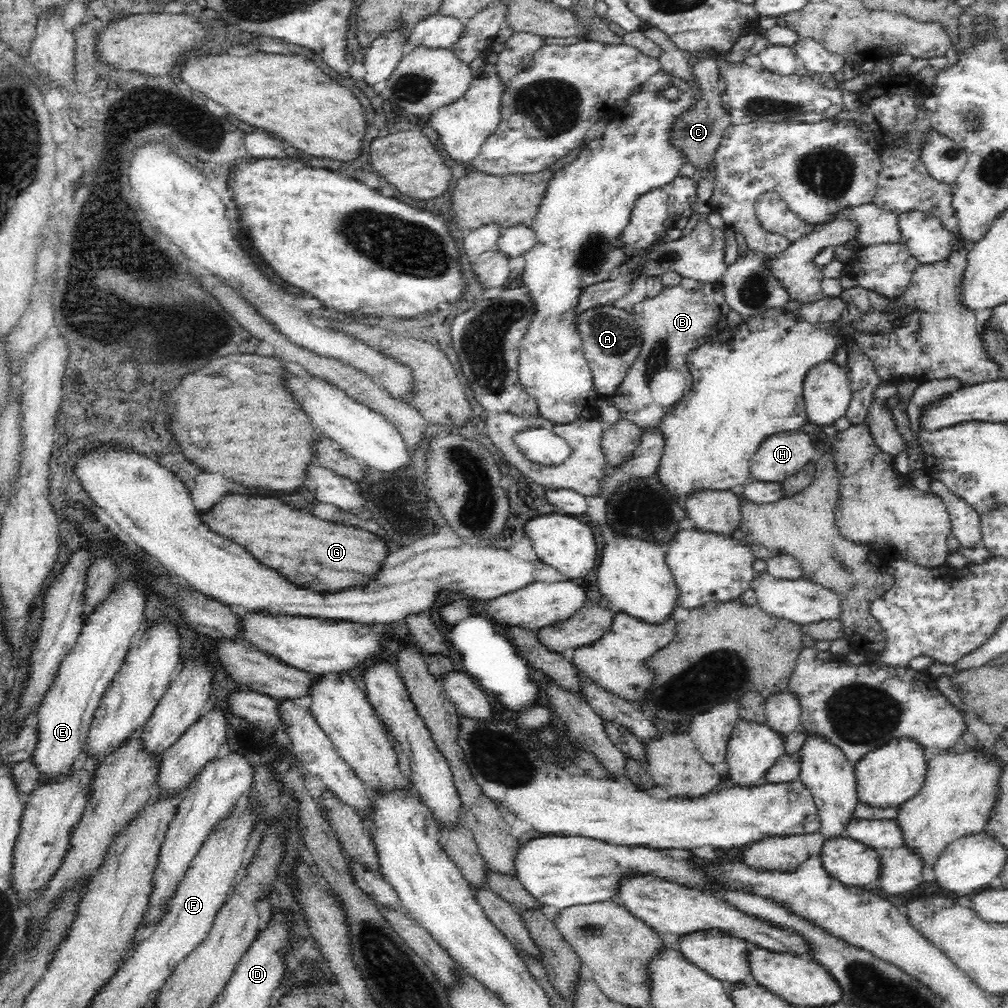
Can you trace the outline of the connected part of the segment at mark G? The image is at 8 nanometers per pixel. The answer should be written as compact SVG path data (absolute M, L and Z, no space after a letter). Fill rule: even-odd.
M228 496L218 506L214 506L208 516L200 514L200 518L212 530L238 544L262 544L244 548L250 550L250 554L254 554L262 564L276 568L292 582L308 586L310 590L362 588L370 582L370 576L374 576L374 580L378 578L378 572L390 554L390 546L382 536L354 526L332 524L310 512L290 506L280 498ZM266 550L280 550L280 554L268 554ZM354 572L362 572L366 578L354 576Z

